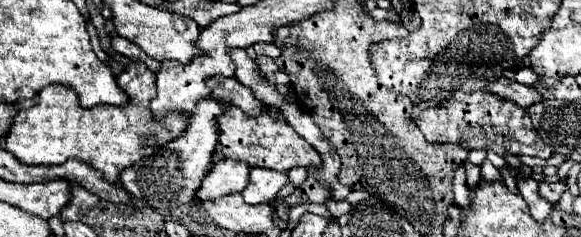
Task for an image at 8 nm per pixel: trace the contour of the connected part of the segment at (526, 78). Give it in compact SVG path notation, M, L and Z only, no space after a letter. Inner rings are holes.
M522 66L522 68L516 72L516 82L520 82L520 84L528 84L528 86L536 86L536 82L540 82L540 78L532 72L532 68Z

